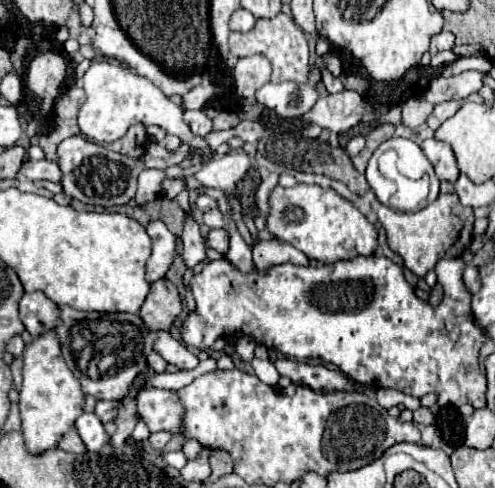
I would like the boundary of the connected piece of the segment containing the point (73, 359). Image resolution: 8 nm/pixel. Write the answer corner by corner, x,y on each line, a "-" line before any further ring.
61,307
63,325
57,327
63,357
79,379
85,395
97,399
121,401
129,395
135,377
147,367
153,339
137,313
89,313
73,307

